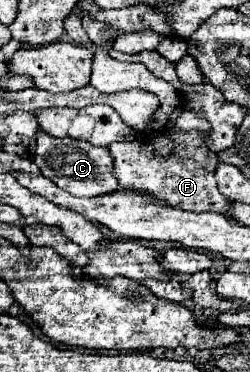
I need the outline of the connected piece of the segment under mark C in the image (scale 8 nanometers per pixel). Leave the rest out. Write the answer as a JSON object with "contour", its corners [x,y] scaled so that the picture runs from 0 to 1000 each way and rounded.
{"contour":[[[152,349],[144,446],[184,478],[200,478],[224,500],[280,516],[288,527],[408,527],[424,516],[472,511],[472,478],[456,473],[456,425],[440,419],[432,398],[376,392],[344,376],[208,371]]]}

